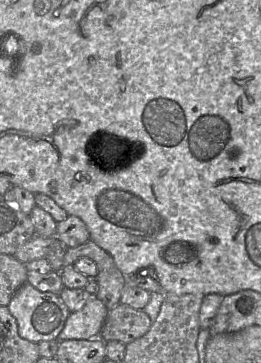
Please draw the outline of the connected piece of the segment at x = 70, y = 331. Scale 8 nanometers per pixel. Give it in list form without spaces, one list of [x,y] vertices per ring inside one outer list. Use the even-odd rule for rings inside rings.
[[[92,296],[82,309],[69,314],[65,326],[56,340],[61,342],[72,339],[99,338],[108,311],[105,304],[97,296]]]

